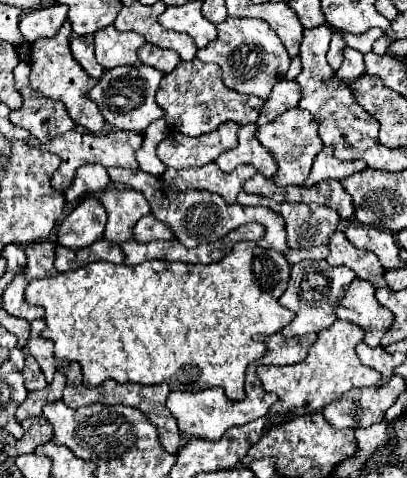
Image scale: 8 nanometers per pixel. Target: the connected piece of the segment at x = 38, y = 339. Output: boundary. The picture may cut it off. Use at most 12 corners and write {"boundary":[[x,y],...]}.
{"boundary":[[43,321],[31,323],[27,349],[39,361],[47,381],[63,361],[53,355],[53,341],[41,337]]}

